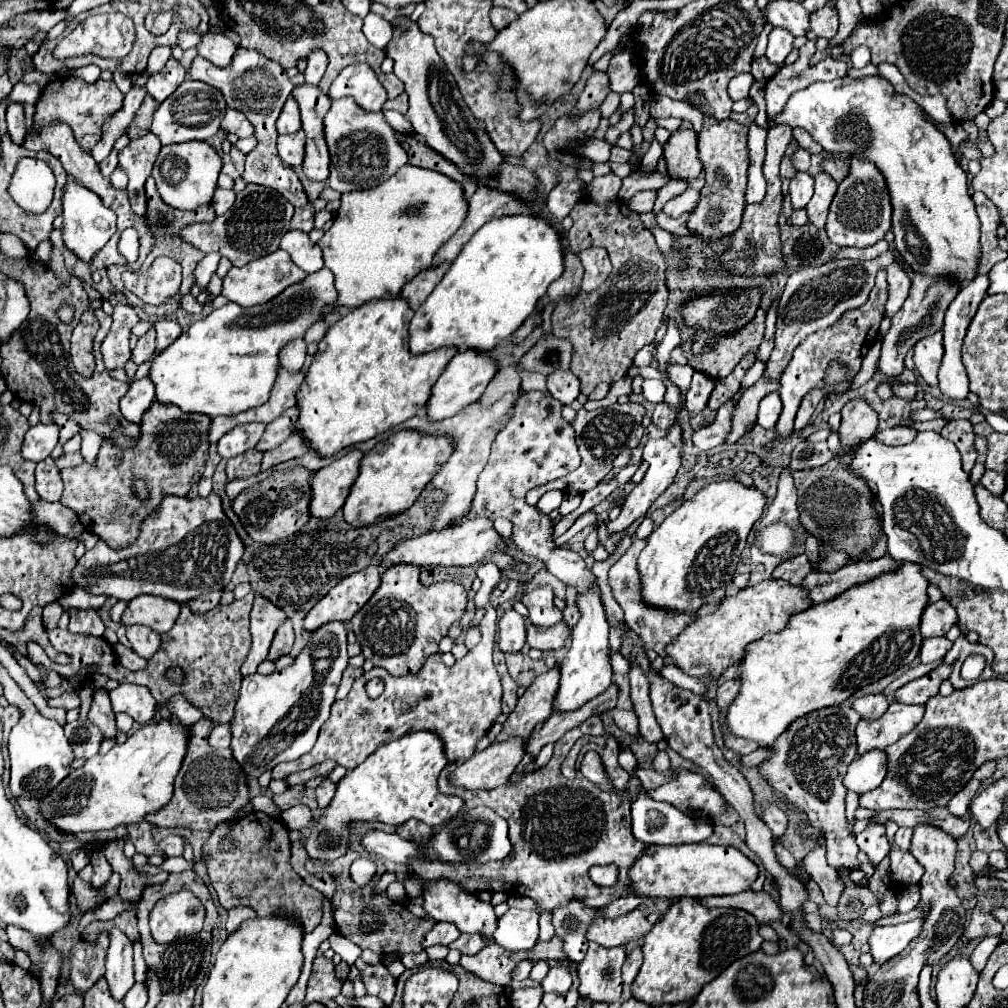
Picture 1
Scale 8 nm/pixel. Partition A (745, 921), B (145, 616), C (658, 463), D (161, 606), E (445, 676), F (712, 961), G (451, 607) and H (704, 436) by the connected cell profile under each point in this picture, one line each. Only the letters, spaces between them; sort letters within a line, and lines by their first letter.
A F
B D
C
E
G
H

